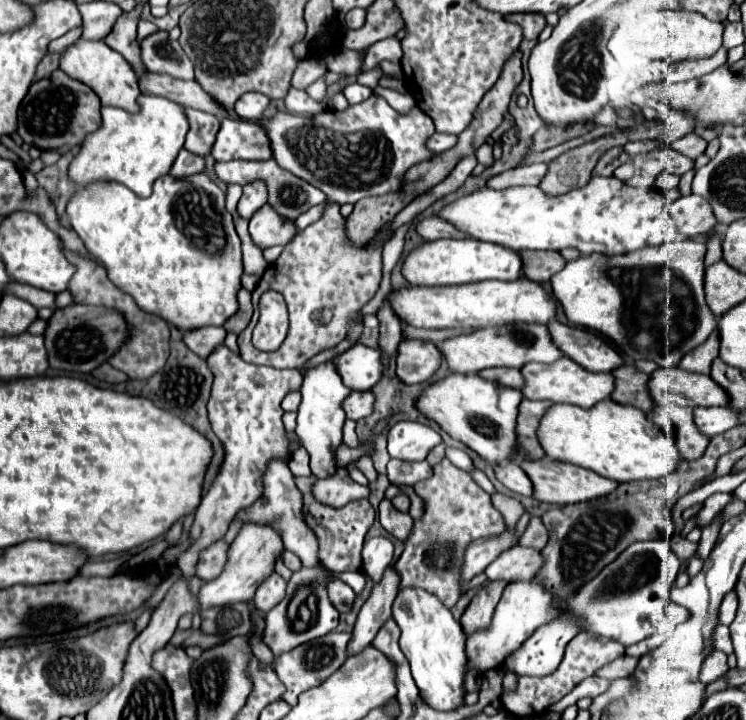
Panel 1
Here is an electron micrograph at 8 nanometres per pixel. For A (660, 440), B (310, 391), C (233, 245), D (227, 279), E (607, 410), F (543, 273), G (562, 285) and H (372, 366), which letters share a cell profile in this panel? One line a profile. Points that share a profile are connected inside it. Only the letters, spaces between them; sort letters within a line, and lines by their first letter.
A E
B
C D
F
G
H

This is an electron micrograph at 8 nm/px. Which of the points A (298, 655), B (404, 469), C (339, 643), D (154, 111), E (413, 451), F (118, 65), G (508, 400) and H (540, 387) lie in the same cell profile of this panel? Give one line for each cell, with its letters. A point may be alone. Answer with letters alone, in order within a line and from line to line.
A C
B
D
E
F
G
H

